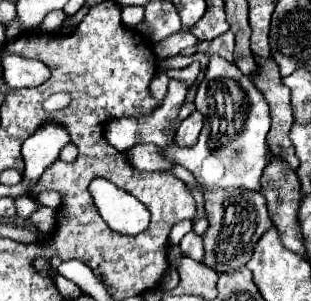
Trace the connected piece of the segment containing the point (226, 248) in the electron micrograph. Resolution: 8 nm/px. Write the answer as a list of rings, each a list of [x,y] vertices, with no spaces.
[[[174,165],[170,169],[172,175],[176,175],[178,179],[182,179],[186,185],[196,187],[202,195],[204,195],[204,203],[206,203],[206,217],[208,217],[208,229],[202,235],[204,237],[204,249],[206,249],[206,259],[204,263],[212,269],[216,269],[218,273],[242,267],[248,263],[248,259],[252,257],[254,245],[258,243],[258,239],[272,227],[272,221],[268,217],[268,211],[264,207],[264,195],[258,191],[250,191],[250,189],[214,189],[214,191],[206,191],[198,181],[194,181],[192,173],[188,173],[184,167]]]

